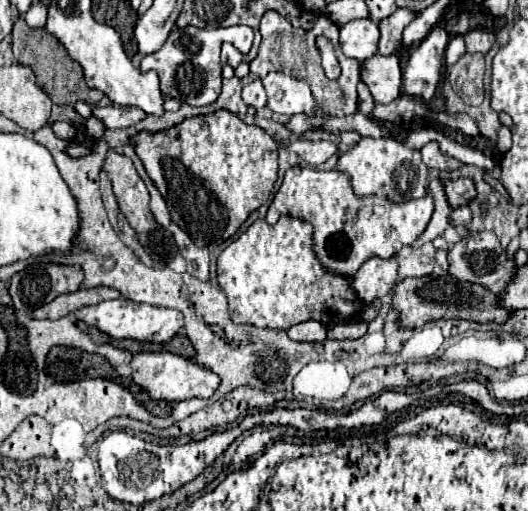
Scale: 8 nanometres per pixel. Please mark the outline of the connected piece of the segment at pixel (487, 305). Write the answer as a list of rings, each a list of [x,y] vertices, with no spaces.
[[[439,274],[439,276],[423,276],[423,278],[407,278],[395,286],[393,296],[393,308],[401,314],[399,326],[401,328],[417,328],[431,320],[473,320],[473,322],[497,322],[505,324],[511,312],[501,306],[499,296],[487,290],[485,286],[471,284],[471,282],[459,282],[457,278],[451,278],[451,274]]]

